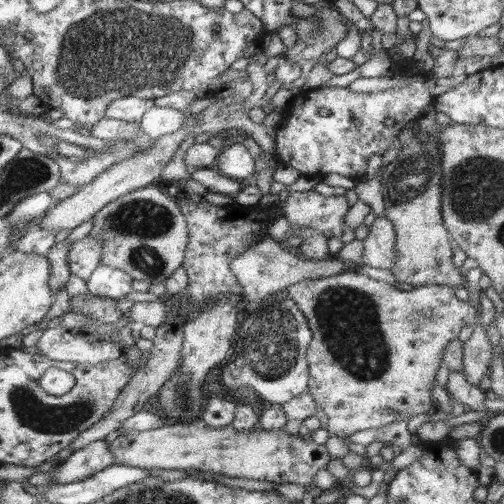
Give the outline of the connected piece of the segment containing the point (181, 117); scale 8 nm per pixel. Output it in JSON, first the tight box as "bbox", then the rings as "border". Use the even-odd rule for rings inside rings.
{"bbox":[140,105,188,138],"border":[[[154,105],[141,120],[140,128],[154,138],[172,134],[185,124],[188,114],[183,111]]]}

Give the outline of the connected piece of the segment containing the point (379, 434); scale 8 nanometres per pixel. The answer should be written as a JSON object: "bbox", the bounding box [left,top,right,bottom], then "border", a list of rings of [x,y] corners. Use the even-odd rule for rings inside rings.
{"bbox":[349,420,412,449],"border":[[[401,420],[387,424],[382,428],[361,430],[349,436],[352,442],[368,446],[372,442],[388,442],[395,449],[407,448],[412,444],[412,435],[408,431],[408,421]]]}

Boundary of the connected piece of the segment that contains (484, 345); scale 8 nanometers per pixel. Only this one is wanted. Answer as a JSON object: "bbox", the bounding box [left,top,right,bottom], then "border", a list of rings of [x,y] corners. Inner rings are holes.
{"bbox":[463,326,493,386],"border":[[[476,326],[468,340],[463,342],[463,370],[466,380],[478,386],[493,359],[493,346],[484,327]]]}

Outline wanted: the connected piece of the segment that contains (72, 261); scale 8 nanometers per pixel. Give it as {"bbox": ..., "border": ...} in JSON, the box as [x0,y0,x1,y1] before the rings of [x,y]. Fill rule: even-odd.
{"bbox":[67,234,101,281],"border":[[[88,234],[70,245],[67,254],[68,270],[87,281],[100,264],[101,254],[101,240]]]}

